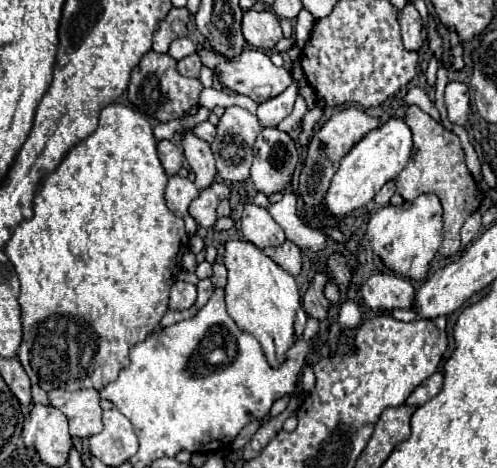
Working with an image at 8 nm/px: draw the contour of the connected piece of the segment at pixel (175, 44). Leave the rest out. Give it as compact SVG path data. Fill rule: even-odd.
M177 38L171 42L171 48L169 48L169 56L173 56L175 60L181 60L193 52L197 52L197 48L189 38Z

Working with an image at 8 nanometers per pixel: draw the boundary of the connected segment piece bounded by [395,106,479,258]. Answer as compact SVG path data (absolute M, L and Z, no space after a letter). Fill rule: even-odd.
M417 106L407 108L405 124L413 132L413 154L411 154L411 160L407 162L407 166L395 178L397 192L405 200L413 200L425 192L433 192L439 196L439 200L443 204L443 242L439 246L439 254L449 258L461 250L459 228L463 226L465 218L479 206L477 184L465 166L461 142L453 132L445 130L437 120L433 120L433 128L431 128L431 116L425 114Z

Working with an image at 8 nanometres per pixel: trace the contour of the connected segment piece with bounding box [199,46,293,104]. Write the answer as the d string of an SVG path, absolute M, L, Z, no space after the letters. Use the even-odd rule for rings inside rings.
M249 46L243 48L241 54L227 58L227 70L215 70L221 64L221 56L215 50L203 48L203 50L199 50L199 56L201 56L201 62L217 74L219 82L225 88L229 88L231 92L237 92L237 94L245 94L245 96L253 98L257 104L261 104L261 102L265 102L269 98L279 96L291 84L291 80L293 80L291 72L287 72L285 68L277 68L263 50L253 50Z

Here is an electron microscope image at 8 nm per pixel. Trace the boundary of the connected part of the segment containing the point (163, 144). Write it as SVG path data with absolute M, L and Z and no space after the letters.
M161 140L157 142L157 152L159 152L159 160L165 168L165 172L169 176L177 174L179 168L183 166L183 150L177 142L171 142L171 140Z

